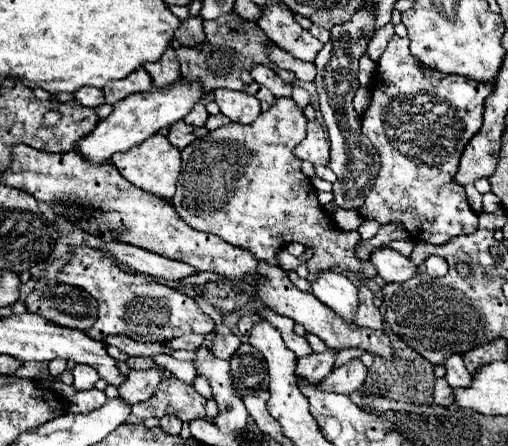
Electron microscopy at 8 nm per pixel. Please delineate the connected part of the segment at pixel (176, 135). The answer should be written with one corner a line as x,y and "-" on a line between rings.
176,121
170,131
168,131
168,141
178,147
178,149
184,149
186,145
190,145
194,139
198,137
204,137
208,133
206,127
192,127
192,125
186,125
184,121

